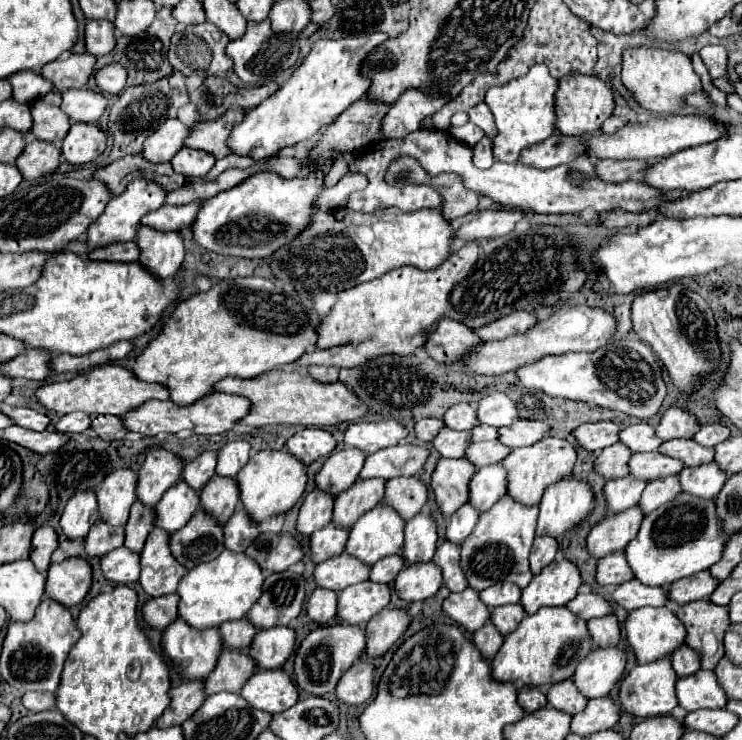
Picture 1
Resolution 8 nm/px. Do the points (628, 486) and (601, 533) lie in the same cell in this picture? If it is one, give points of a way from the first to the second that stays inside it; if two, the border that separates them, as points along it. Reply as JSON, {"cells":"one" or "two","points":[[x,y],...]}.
{"cells":"two","points":[[610,512],[623,512],[624,510],[639,505]]}

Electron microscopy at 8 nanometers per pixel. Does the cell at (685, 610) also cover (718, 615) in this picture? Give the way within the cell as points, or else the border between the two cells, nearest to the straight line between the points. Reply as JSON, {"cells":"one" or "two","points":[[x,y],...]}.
{"cells":"one","points":[[700,618]]}

